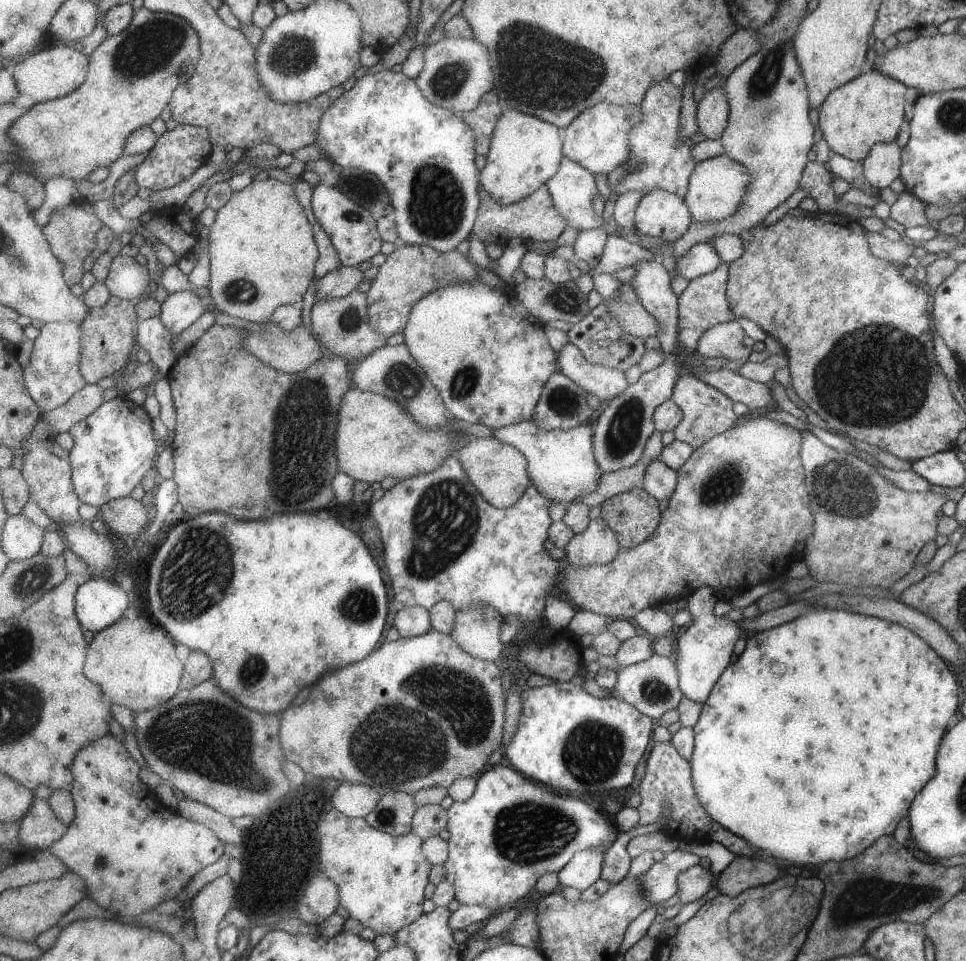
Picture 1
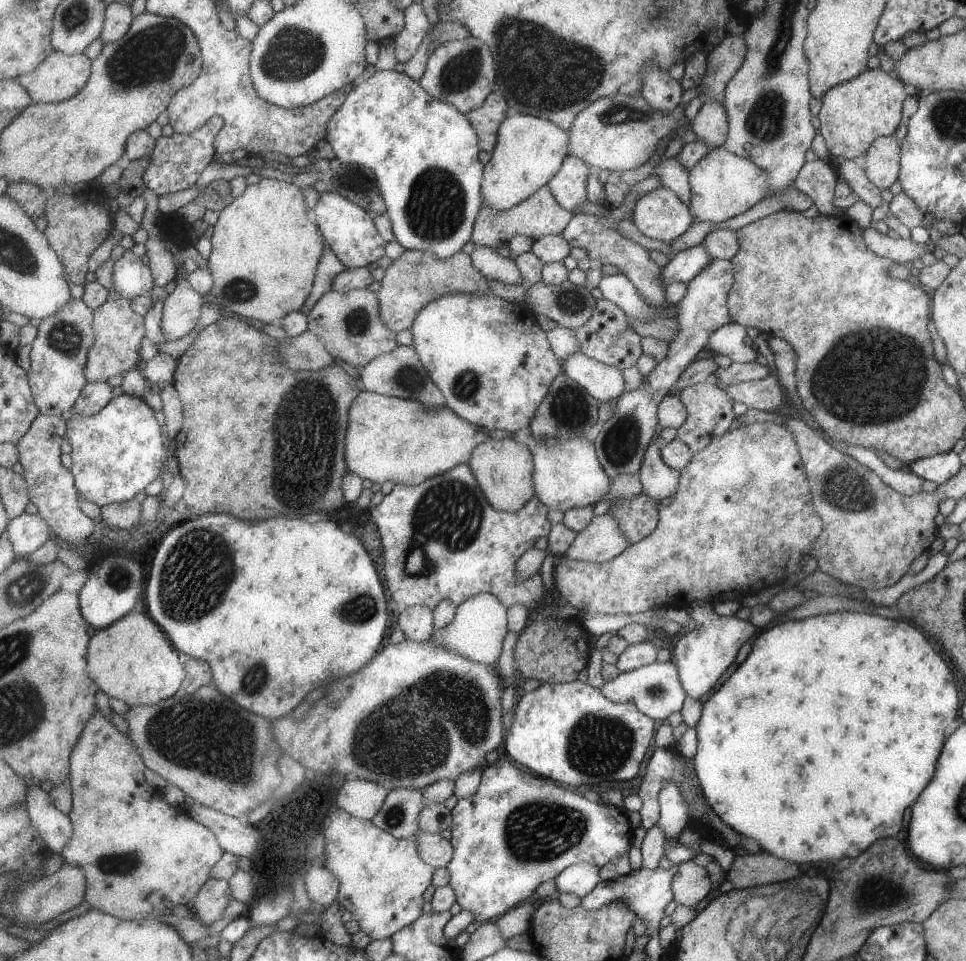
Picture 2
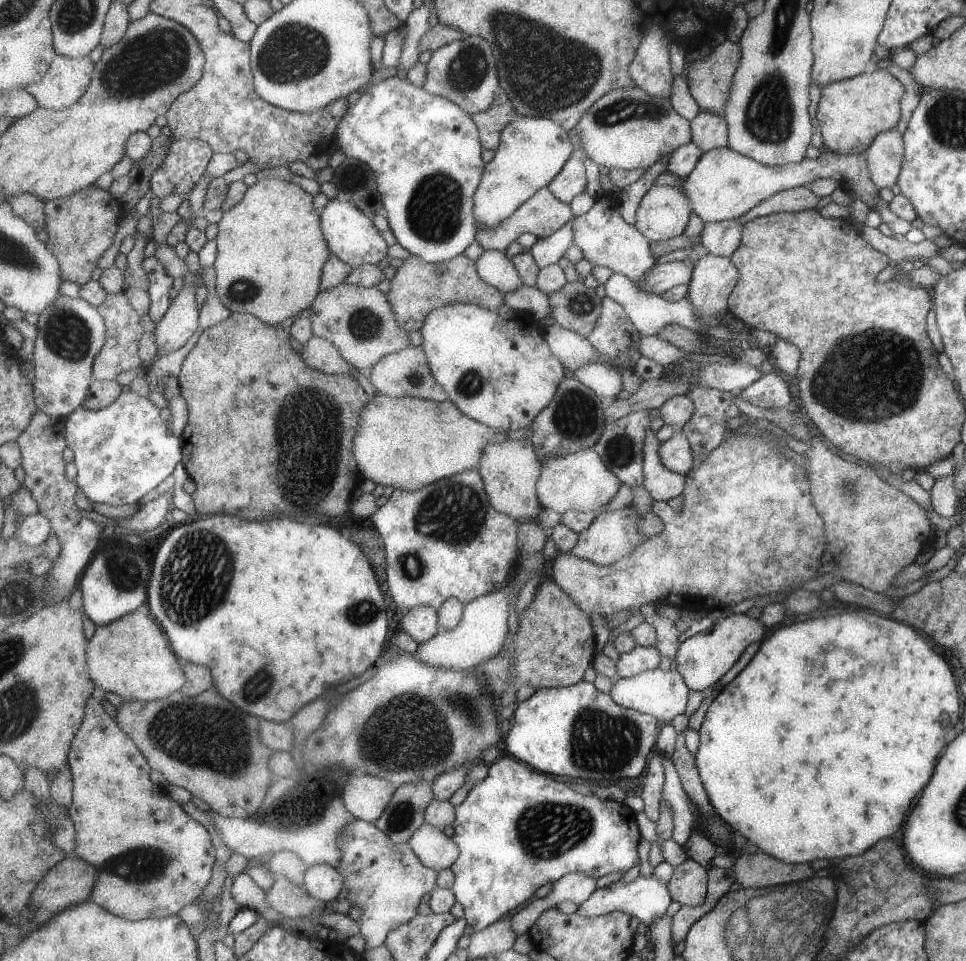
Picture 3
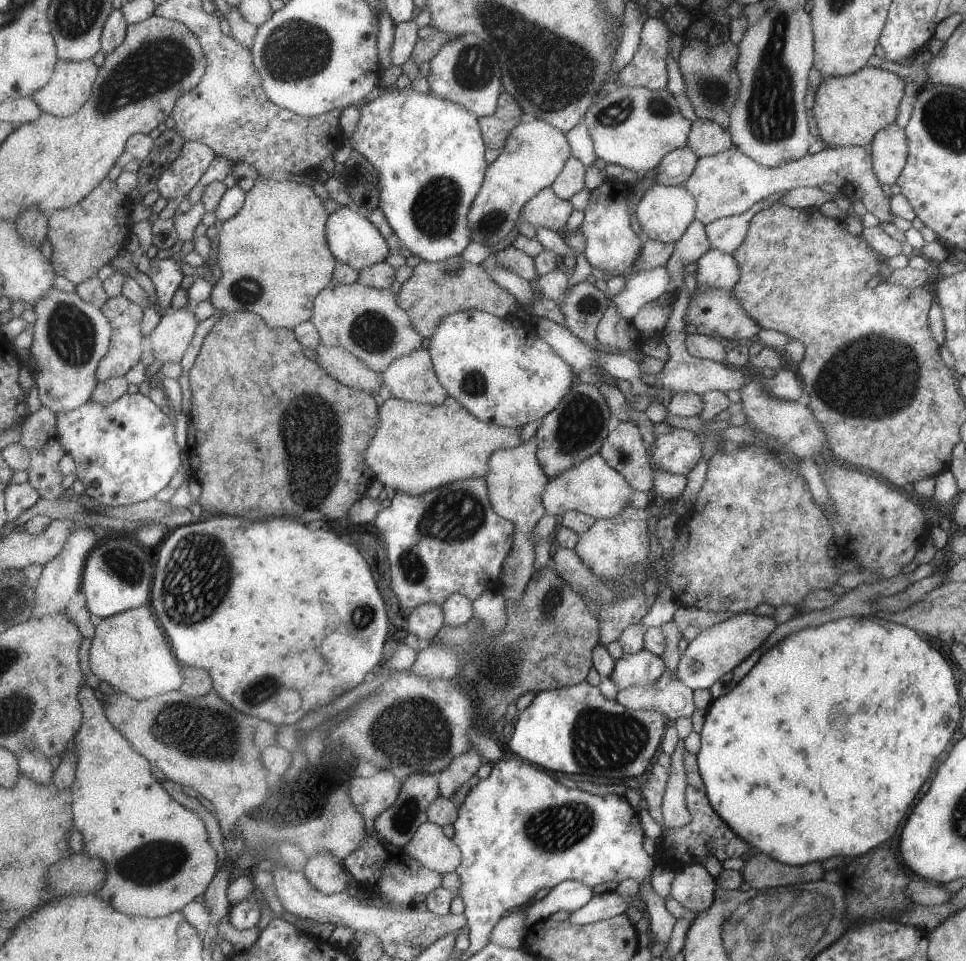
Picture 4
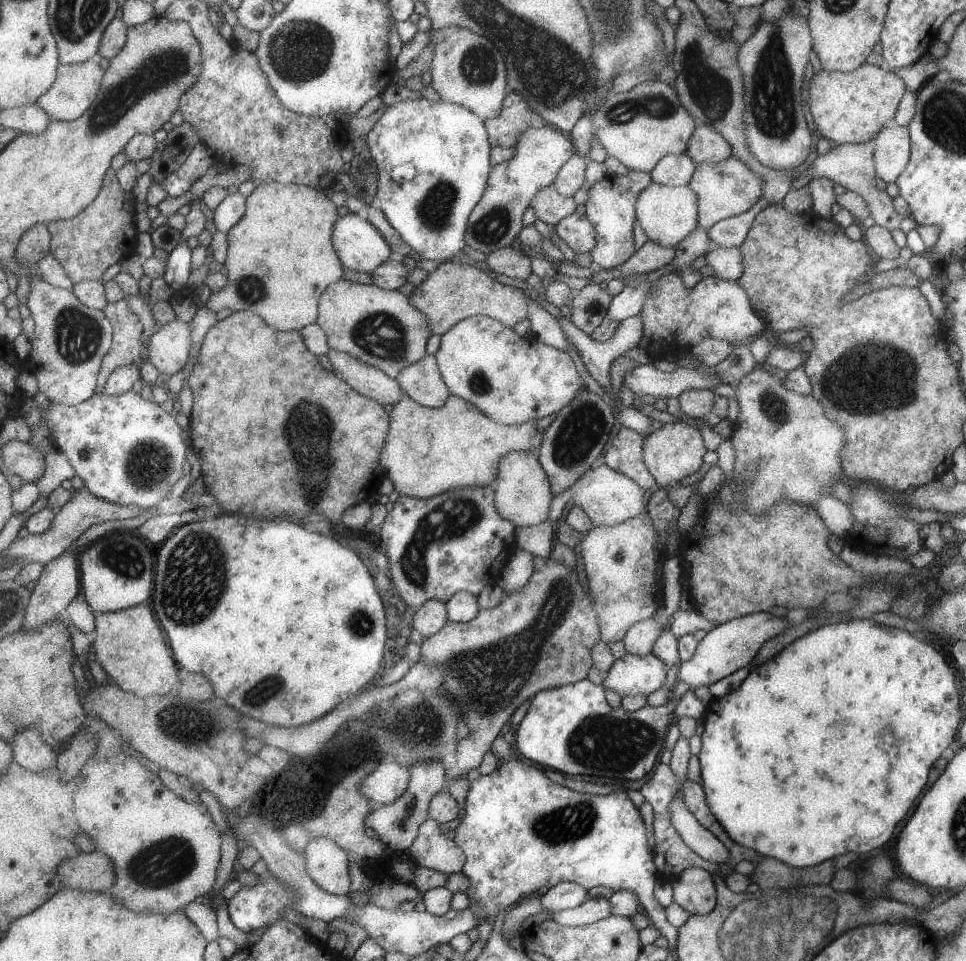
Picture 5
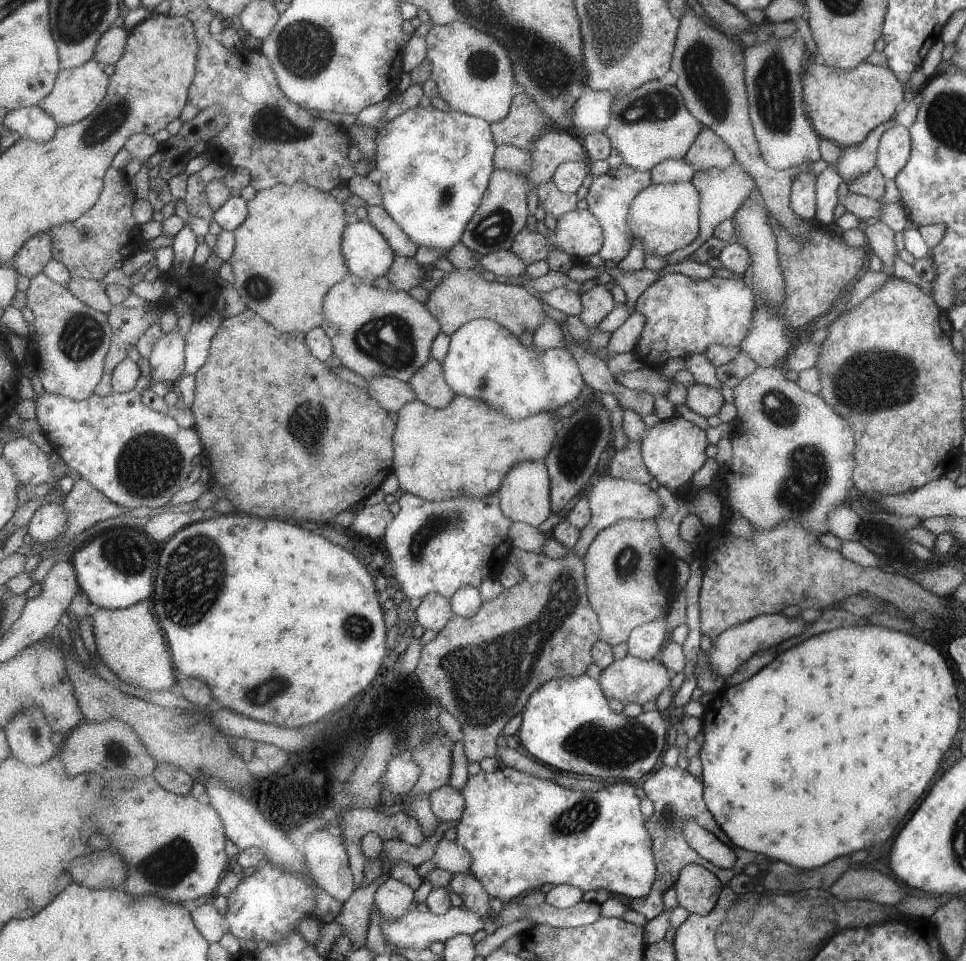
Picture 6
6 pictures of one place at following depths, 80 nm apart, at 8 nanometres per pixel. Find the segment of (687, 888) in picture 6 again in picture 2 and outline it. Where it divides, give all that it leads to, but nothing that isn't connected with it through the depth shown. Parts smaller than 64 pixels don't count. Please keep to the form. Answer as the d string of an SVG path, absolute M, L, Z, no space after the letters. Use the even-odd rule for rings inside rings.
M689 858L678 866L670 883L674 901L688 907L696 905L710 891L706 868L689 861Z

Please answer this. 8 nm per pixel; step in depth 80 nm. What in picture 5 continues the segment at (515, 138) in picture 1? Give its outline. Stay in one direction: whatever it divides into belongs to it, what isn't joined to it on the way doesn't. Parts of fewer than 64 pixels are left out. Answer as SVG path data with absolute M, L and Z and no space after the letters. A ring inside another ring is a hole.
M529 126L513 148L512 159L491 167L482 198L474 206L466 224L466 247L485 255L512 244L522 228L521 215L534 194L550 185L558 170L575 155L571 138L553 127L534 129Z

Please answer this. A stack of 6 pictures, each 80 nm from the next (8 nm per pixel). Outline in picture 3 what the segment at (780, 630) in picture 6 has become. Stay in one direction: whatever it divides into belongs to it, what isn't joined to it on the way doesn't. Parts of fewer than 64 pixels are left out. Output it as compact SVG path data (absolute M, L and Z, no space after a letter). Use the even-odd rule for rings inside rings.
M745 613L727 614L726 617L715 619L709 630L691 634L685 641L679 643L672 666L681 675L689 690L709 691L735 664L735 660L741 656L741 652L751 642L757 642L763 634L765 634L765 628L759 620L751 620Z

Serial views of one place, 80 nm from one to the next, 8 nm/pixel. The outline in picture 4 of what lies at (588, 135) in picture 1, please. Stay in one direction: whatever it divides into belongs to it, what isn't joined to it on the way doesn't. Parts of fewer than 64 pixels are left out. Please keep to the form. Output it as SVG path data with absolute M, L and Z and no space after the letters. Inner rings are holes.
M613 87L613 90L597 104L590 104L582 121L591 137L596 158L600 158L605 164L618 164L639 175L644 175L655 168L673 149L683 148L692 123L678 109L676 98L669 91L665 88L649 90L647 87Z

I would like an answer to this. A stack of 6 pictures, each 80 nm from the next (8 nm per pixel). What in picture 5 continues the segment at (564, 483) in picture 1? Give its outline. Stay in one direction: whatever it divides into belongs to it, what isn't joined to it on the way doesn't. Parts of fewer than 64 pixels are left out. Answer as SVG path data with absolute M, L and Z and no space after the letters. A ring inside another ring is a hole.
M606 464L593 466L586 470L569 489L557 497L552 496L550 512L546 520L550 523L558 523L569 506L577 505L591 520L590 530L599 525L611 526L623 522L625 519L633 518L643 511L646 512L647 502L643 500L643 492L644 490L638 484L611 470Z

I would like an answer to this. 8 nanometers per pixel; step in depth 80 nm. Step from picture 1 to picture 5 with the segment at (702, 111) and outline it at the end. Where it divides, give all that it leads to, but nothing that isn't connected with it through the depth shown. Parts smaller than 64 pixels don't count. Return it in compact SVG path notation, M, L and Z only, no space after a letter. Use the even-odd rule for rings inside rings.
M697 125L685 150L685 154L695 163L715 163L730 156L730 146L710 126Z

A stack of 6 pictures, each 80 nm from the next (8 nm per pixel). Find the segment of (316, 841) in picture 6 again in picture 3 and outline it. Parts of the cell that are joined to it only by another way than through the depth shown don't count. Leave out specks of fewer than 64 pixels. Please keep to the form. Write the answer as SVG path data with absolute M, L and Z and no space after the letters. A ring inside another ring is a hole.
M317 863L307 869L303 886L315 898L329 902L341 894L343 884L346 884L345 877L336 867L329 863Z

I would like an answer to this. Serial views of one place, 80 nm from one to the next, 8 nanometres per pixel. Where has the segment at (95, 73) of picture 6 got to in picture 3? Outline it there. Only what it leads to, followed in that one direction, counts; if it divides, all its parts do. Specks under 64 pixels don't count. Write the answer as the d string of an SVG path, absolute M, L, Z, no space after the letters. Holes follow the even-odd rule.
M58 55L46 76L26 89L36 96L41 107L69 110L89 90L95 65L90 56L74 59Z

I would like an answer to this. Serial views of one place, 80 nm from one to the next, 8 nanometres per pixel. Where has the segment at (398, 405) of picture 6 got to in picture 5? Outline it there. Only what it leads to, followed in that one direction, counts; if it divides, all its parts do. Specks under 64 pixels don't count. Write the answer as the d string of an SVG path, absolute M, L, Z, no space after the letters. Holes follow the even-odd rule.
M331 349L325 355L334 373L346 380L356 391L367 395L382 405L396 405L404 396L399 381L377 367L368 365L349 353Z

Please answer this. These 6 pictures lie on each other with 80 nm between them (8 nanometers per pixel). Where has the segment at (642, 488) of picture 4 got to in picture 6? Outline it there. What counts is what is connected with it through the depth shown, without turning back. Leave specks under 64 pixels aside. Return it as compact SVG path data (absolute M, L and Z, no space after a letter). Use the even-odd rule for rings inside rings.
M628 438L627 440L623 450L615 451L615 456L611 458L611 464L607 468L607 474L614 479L647 485L652 476L644 465L640 453L640 443L633 442Z

